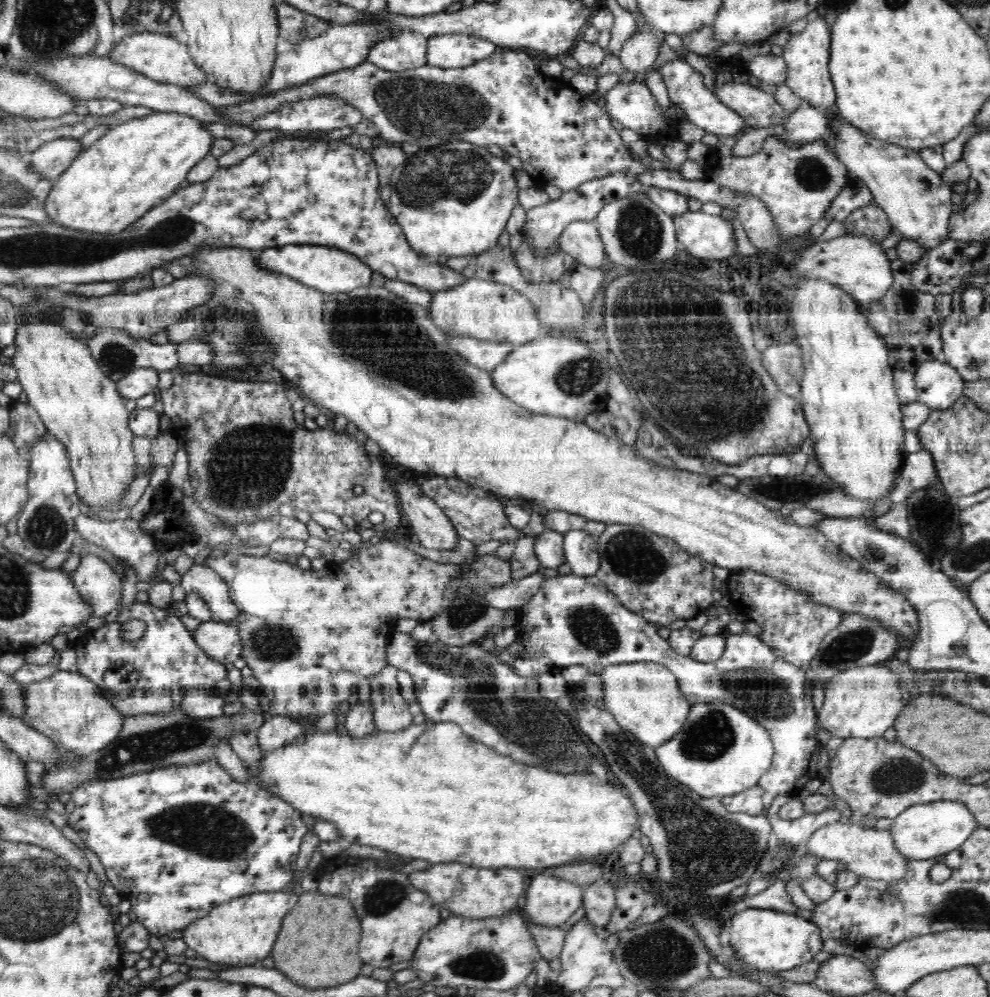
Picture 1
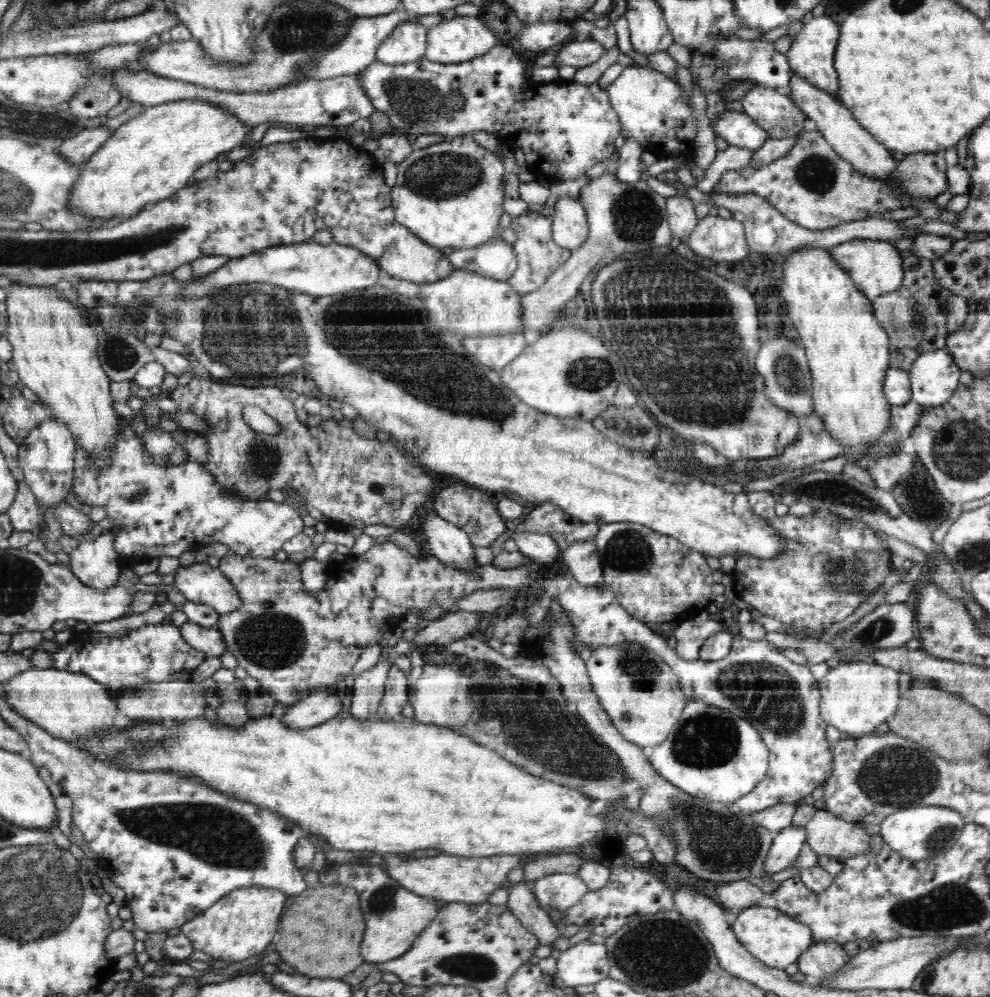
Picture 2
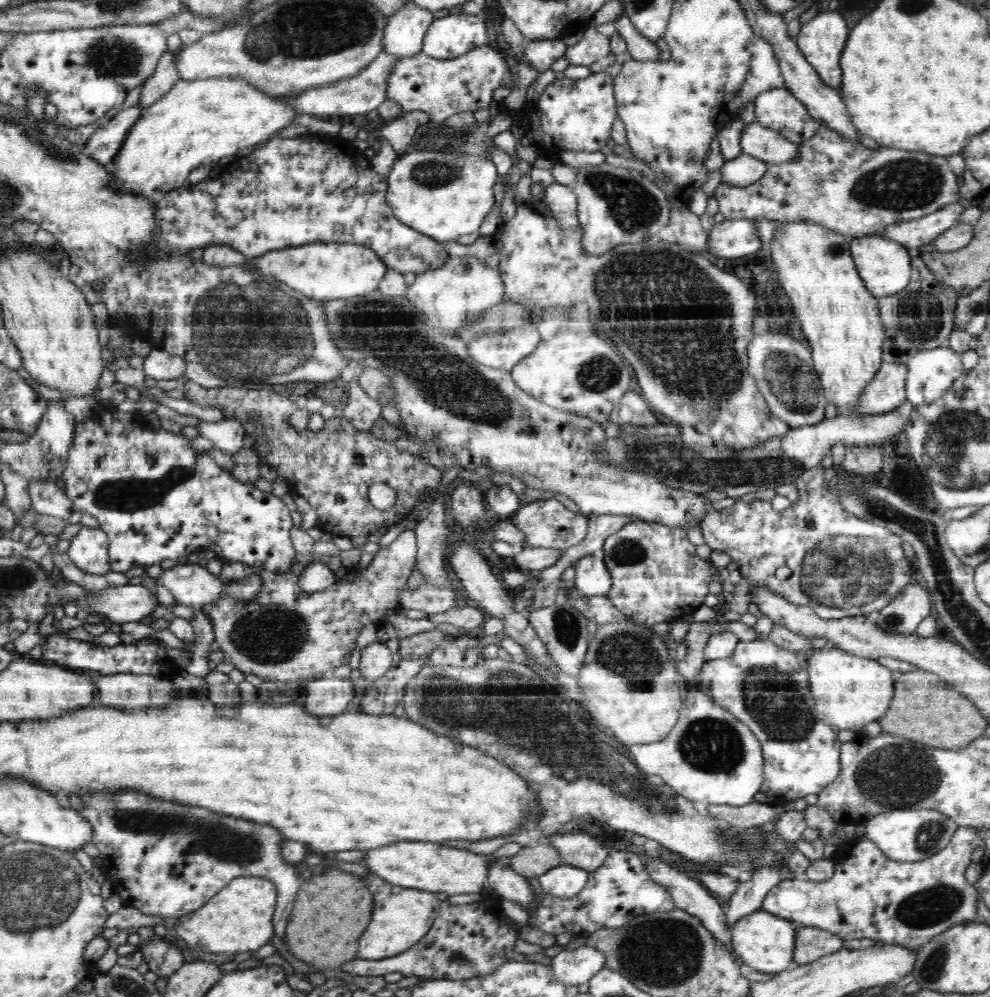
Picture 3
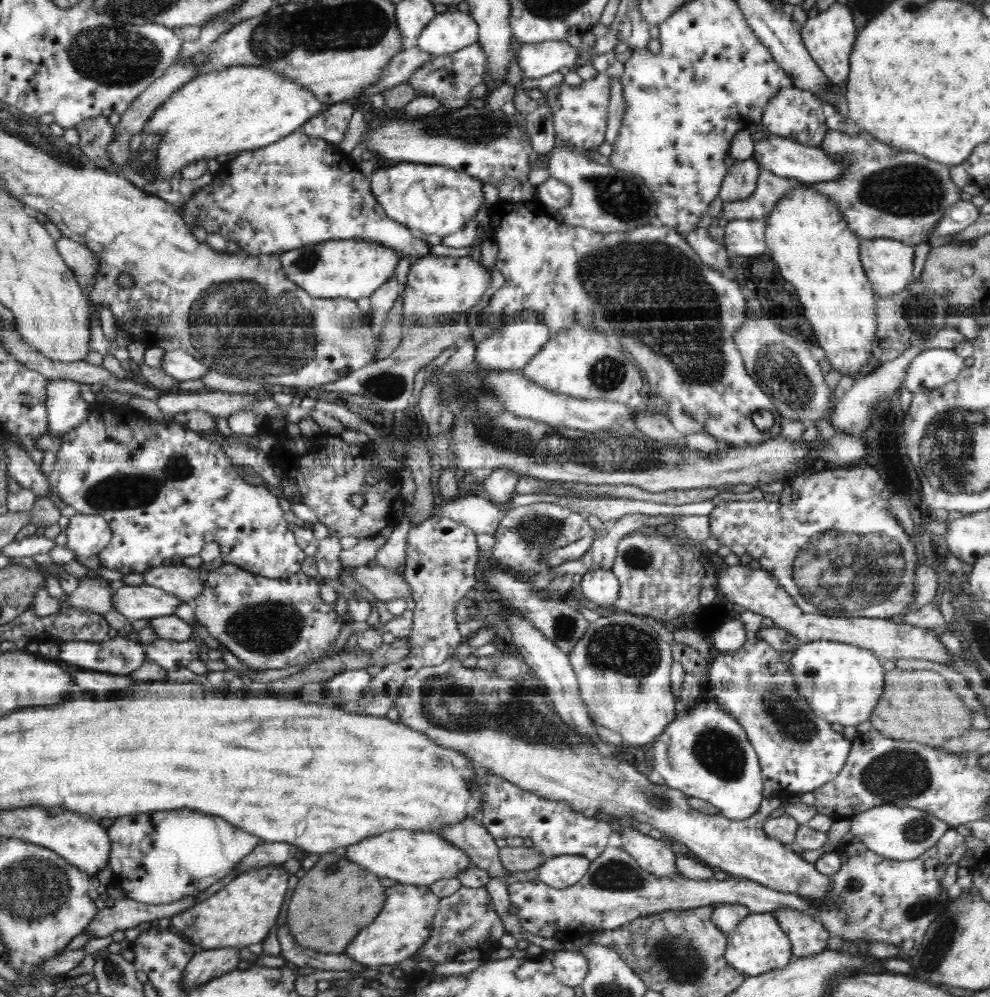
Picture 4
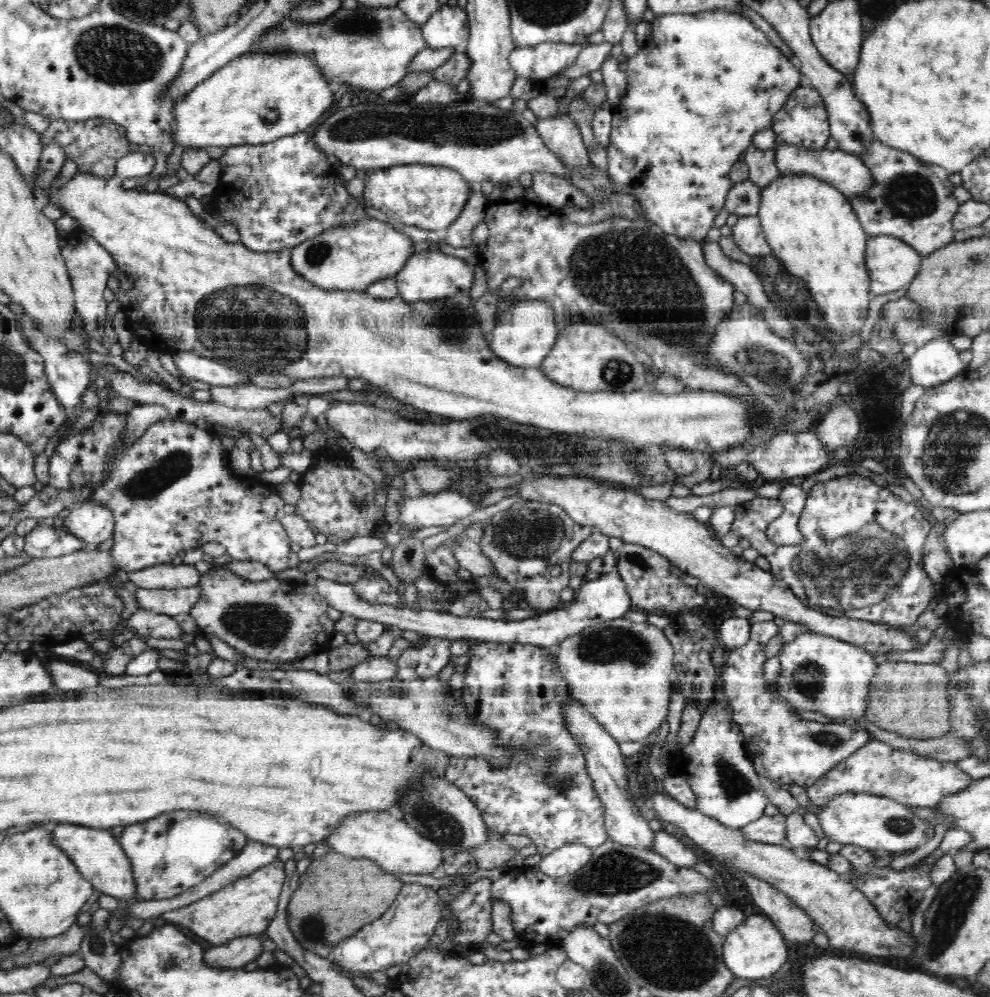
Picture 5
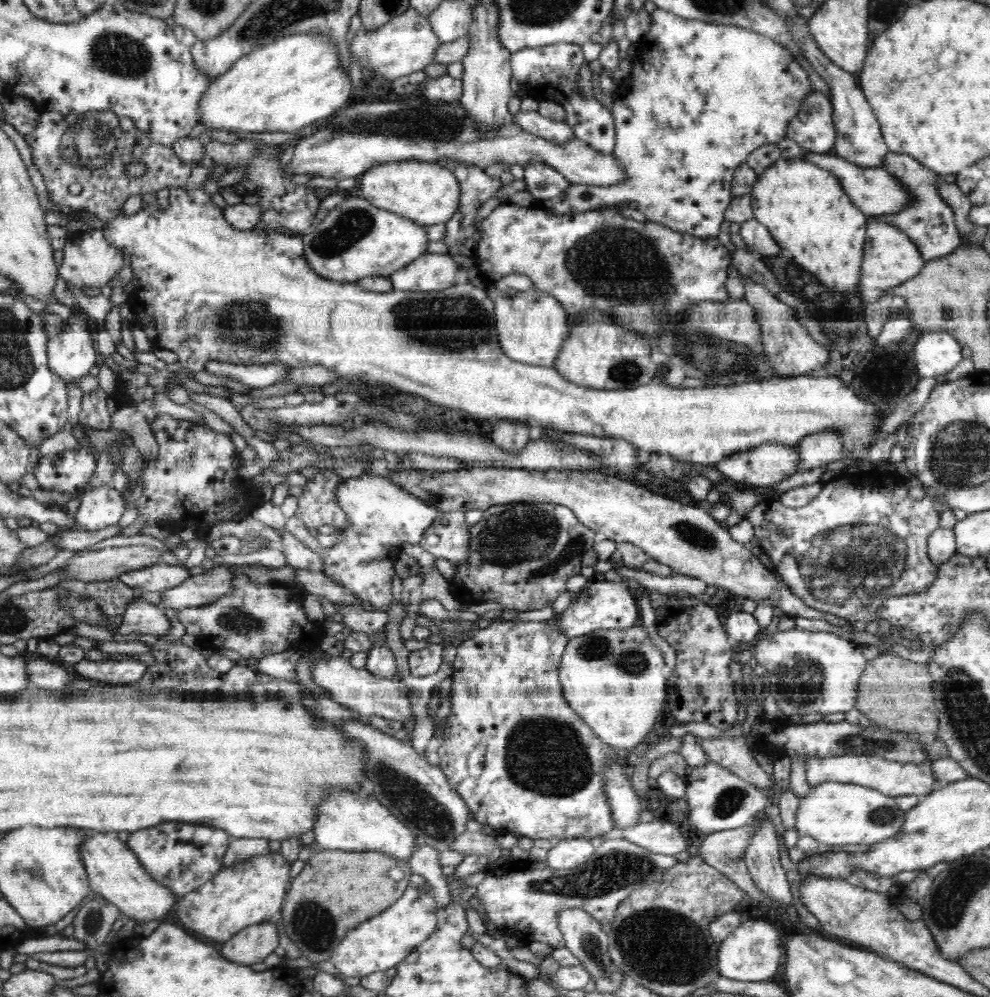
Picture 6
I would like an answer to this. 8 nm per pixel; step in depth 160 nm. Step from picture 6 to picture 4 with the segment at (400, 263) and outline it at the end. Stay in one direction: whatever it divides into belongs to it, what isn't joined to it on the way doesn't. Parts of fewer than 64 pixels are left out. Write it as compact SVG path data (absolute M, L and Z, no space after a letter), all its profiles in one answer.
M337 239L313 243L280 253L280 265L288 279L316 298L350 298L366 302L382 284L395 277L400 256L390 247L366 239Z

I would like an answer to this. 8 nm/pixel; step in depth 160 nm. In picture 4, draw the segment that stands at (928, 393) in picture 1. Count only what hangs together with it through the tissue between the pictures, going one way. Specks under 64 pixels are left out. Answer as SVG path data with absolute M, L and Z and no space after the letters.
M954 349L924 350L909 364L902 387L914 395L940 388L953 381L967 367L964 360Z

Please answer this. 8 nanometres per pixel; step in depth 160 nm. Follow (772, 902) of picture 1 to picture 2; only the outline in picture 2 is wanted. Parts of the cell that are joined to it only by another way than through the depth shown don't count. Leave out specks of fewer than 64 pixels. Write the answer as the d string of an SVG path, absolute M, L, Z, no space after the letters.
M734 880L717 887L718 898L725 909L756 906L765 895L762 889L748 880Z

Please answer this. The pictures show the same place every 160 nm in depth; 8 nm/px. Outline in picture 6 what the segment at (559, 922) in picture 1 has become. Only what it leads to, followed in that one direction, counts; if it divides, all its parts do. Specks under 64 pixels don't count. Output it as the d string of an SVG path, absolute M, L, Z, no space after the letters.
M570 838L559 841L547 852L545 862L550 868L574 869L588 860L595 851L596 843L586 838Z

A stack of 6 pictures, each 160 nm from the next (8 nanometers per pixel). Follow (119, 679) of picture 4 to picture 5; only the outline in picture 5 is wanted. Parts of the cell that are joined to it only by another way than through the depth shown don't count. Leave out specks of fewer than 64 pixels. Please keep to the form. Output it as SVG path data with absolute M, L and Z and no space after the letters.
M57 659L46 665L58 690L82 690L82 688L99 688L101 674L97 674L84 665L69 660Z

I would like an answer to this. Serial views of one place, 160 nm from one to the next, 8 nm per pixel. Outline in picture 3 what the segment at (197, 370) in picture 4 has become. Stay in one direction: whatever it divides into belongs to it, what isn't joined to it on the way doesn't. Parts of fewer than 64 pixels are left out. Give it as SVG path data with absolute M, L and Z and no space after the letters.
M152 349L145 356L143 371L146 376L154 380L177 379L184 374L186 360L181 356L174 356L166 350Z

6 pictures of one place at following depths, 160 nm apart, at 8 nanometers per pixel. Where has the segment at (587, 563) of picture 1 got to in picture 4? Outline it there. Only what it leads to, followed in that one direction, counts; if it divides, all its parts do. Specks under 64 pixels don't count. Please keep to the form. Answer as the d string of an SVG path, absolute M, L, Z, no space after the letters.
M599 568L583 574L577 593L600 607L613 608L619 597L620 587L618 577L611 569Z

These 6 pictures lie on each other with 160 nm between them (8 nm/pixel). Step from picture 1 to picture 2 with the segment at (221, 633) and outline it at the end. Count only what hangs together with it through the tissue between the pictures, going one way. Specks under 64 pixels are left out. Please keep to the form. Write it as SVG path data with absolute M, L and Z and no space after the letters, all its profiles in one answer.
M188 620L180 627L180 633L190 646L205 652L206 655L219 658L226 654L224 638L217 627L206 628Z

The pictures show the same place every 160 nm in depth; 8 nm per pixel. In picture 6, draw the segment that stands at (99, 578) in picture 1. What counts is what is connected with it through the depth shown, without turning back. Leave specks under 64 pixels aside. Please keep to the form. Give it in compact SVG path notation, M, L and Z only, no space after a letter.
M108 486L88 491L80 499L75 524L77 528L81 526L83 530L90 532L118 523L127 507L121 492Z

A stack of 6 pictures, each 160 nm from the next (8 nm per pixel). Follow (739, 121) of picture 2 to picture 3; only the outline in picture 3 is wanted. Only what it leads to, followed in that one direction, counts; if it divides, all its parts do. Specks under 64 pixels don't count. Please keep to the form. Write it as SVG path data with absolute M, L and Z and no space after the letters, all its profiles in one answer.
M757 120L745 124L740 133L740 146L744 153L766 164L782 165L799 157L799 146L775 130L762 126Z

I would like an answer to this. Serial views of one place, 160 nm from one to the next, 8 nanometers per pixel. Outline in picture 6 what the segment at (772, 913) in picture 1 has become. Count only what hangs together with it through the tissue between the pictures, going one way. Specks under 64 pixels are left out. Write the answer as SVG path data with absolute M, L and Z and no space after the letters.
M745 917L743 923L738 925L719 945L716 969L720 976L735 981L766 981L778 972L783 961L783 948L780 936L773 923Z

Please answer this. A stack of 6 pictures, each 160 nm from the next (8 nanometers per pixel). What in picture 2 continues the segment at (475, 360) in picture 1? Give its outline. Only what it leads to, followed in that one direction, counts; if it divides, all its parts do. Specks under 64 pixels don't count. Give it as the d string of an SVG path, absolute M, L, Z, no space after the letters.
M522 333L463 337L462 340L466 351L482 364L499 372L528 346Z

